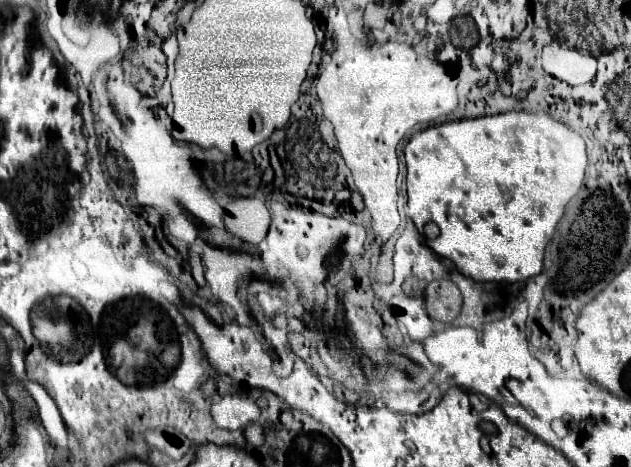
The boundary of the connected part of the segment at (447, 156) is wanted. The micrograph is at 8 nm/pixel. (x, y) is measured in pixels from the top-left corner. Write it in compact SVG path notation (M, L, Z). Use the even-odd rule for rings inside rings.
M503 112L503 114L491 114L491 116L479 116L479 118L465 118L447 122L441 126L427 128L423 132L413 134L409 144L405 146L405 160L407 160L407 192L409 192L409 218L415 222L417 230L423 234L423 226L429 222L435 222L439 226L439 236L433 240L427 240L427 244L443 258L449 258L465 276L477 280L477 282L521 282L541 272L543 264L543 250L547 242L551 240L555 226L559 218L563 216L563 210L567 202L579 192L587 168L587 154L585 154L585 142L579 134L569 130L565 124L549 118L547 114L531 114L531 112Z

